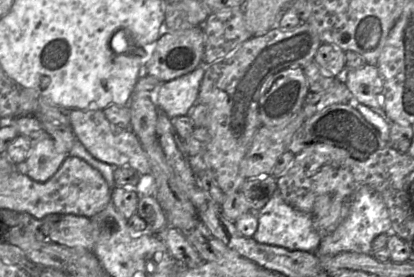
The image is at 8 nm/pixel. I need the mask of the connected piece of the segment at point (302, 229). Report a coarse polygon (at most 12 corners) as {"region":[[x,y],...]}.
{"region":[[277,189],[257,212],[252,237],[290,251],[316,252],[311,214]]}

